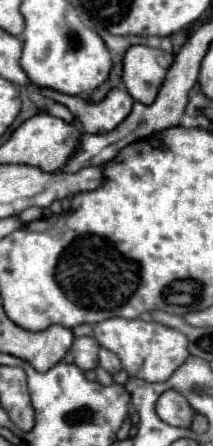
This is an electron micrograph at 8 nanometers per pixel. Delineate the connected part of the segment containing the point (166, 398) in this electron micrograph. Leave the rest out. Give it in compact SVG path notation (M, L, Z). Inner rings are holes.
M169 389L160 395L156 403L156 413L165 423L185 429L189 429L193 417L197 415L189 401L185 401L185 397L181 397L181 393L177 393L175 389Z

